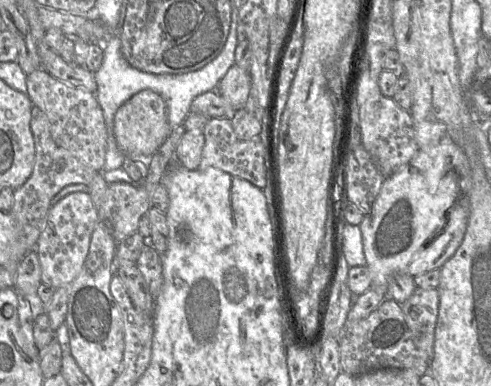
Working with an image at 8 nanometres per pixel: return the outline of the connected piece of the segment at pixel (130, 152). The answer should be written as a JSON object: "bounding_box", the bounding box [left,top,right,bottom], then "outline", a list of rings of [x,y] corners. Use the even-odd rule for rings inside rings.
{"bounding_box":[113,89,171,158],"outline":[[[144,89],[132,96],[119,107],[114,117],[113,133],[117,146],[127,158],[152,156],[158,151],[171,131],[164,99],[149,89]]]}

